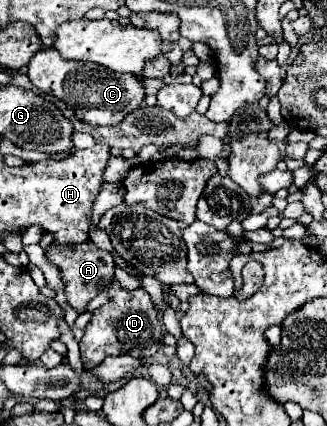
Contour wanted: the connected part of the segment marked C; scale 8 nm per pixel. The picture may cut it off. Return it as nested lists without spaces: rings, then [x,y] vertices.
[[[44,47],[36,53],[36,57],[32,57],[28,65],[28,77],[40,91],[62,99],[80,121],[98,127],[120,123],[122,117],[138,109],[146,97],[144,85],[138,77],[130,77],[130,73],[114,73],[102,65],[64,61],[54,47]]]

